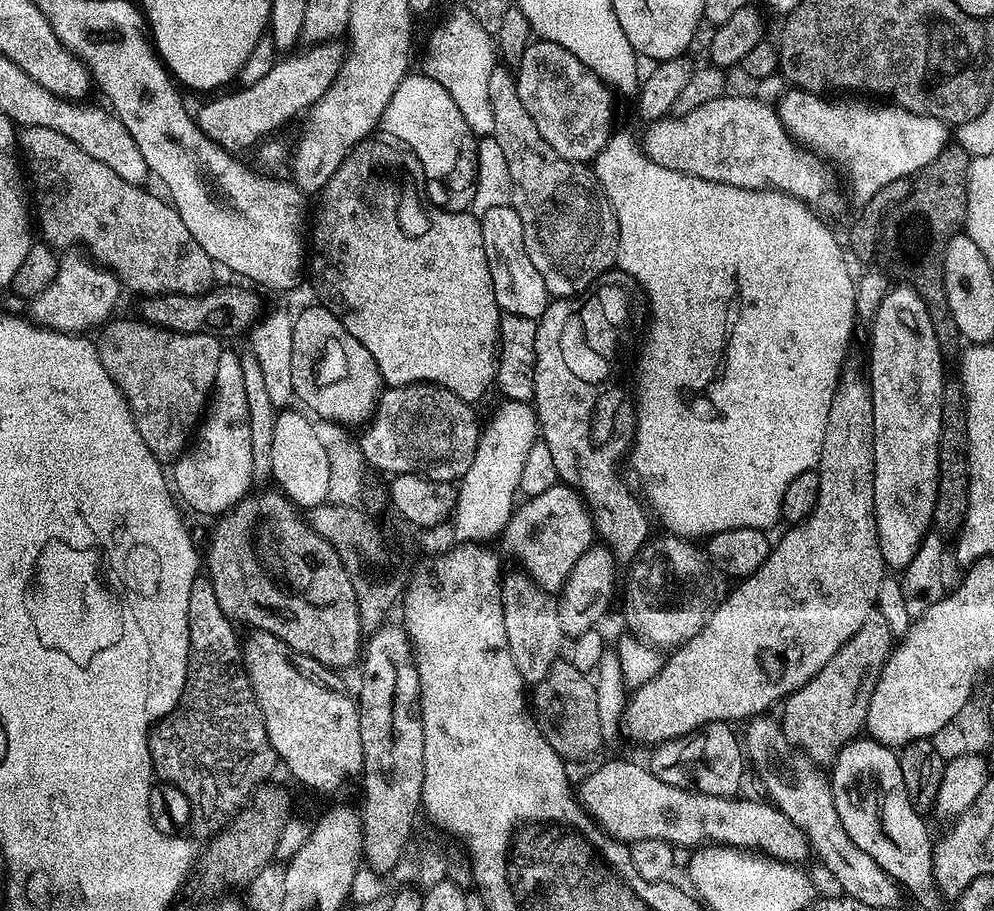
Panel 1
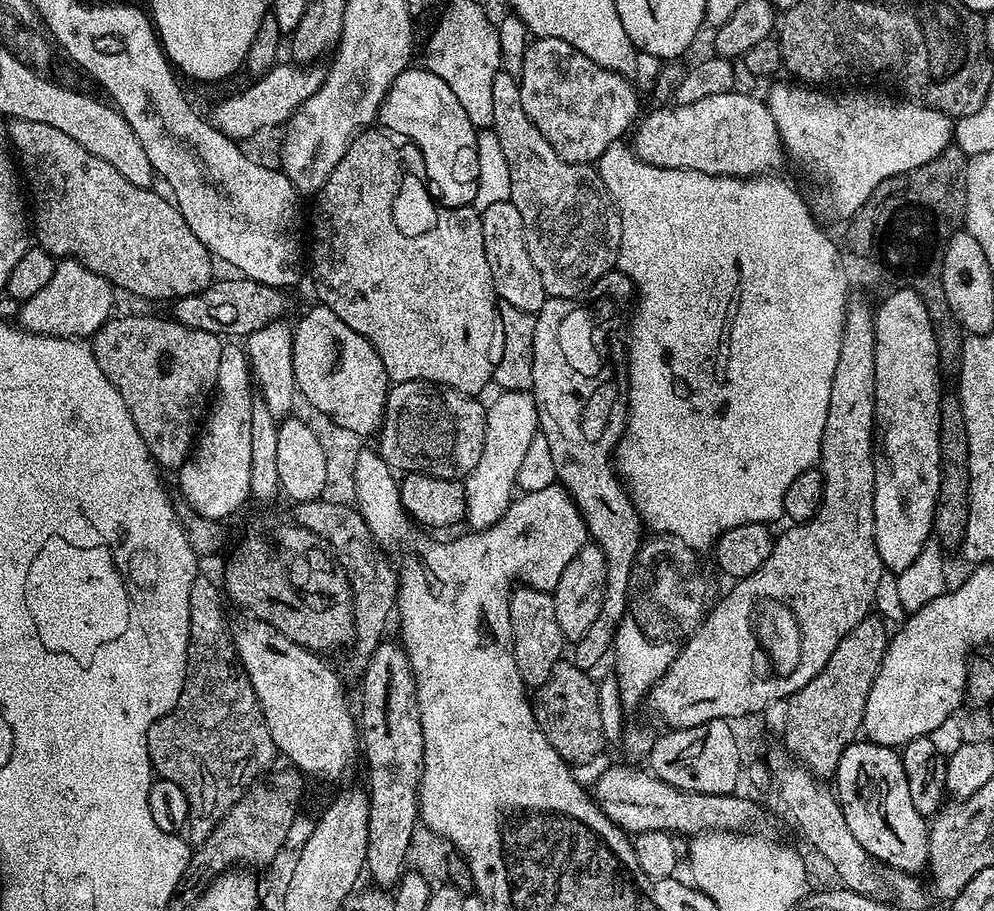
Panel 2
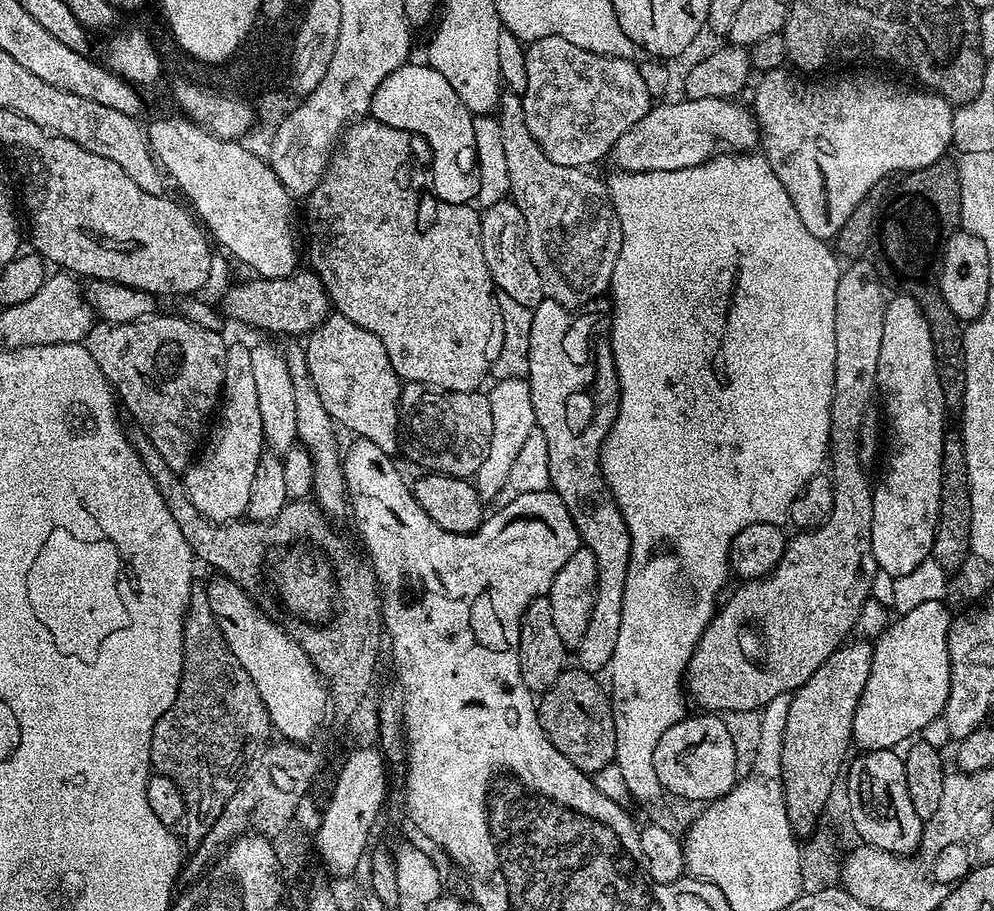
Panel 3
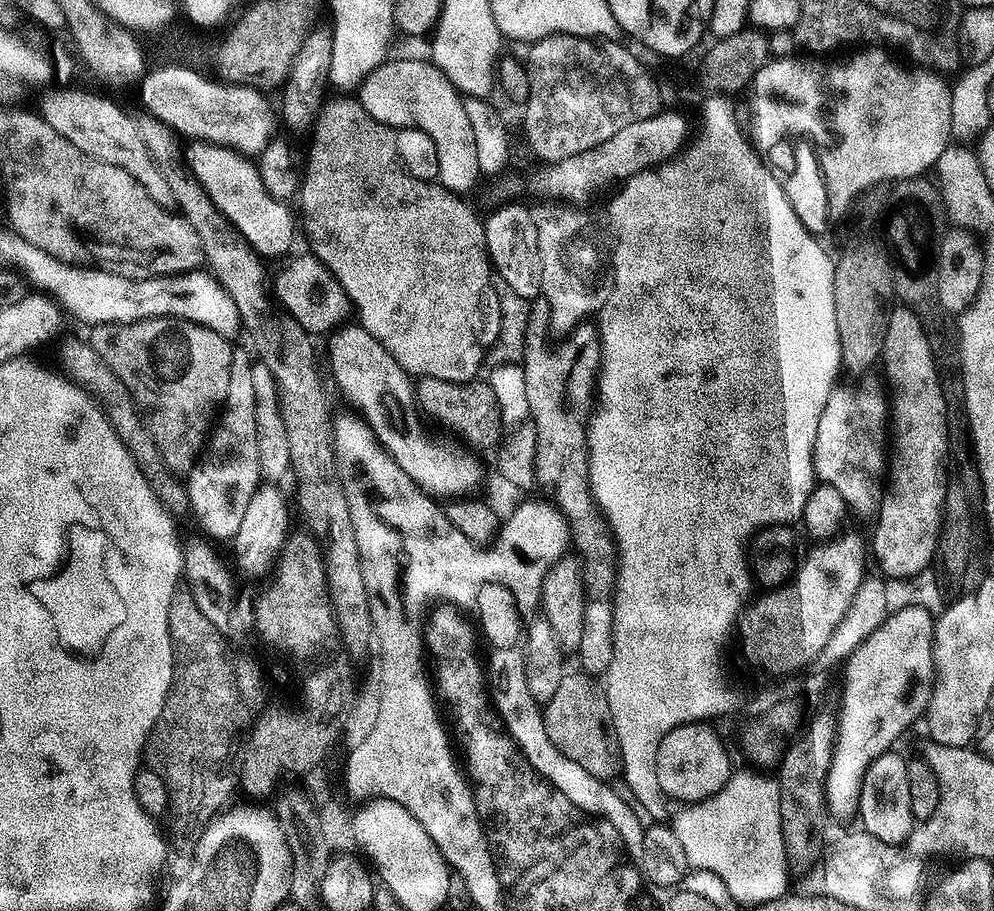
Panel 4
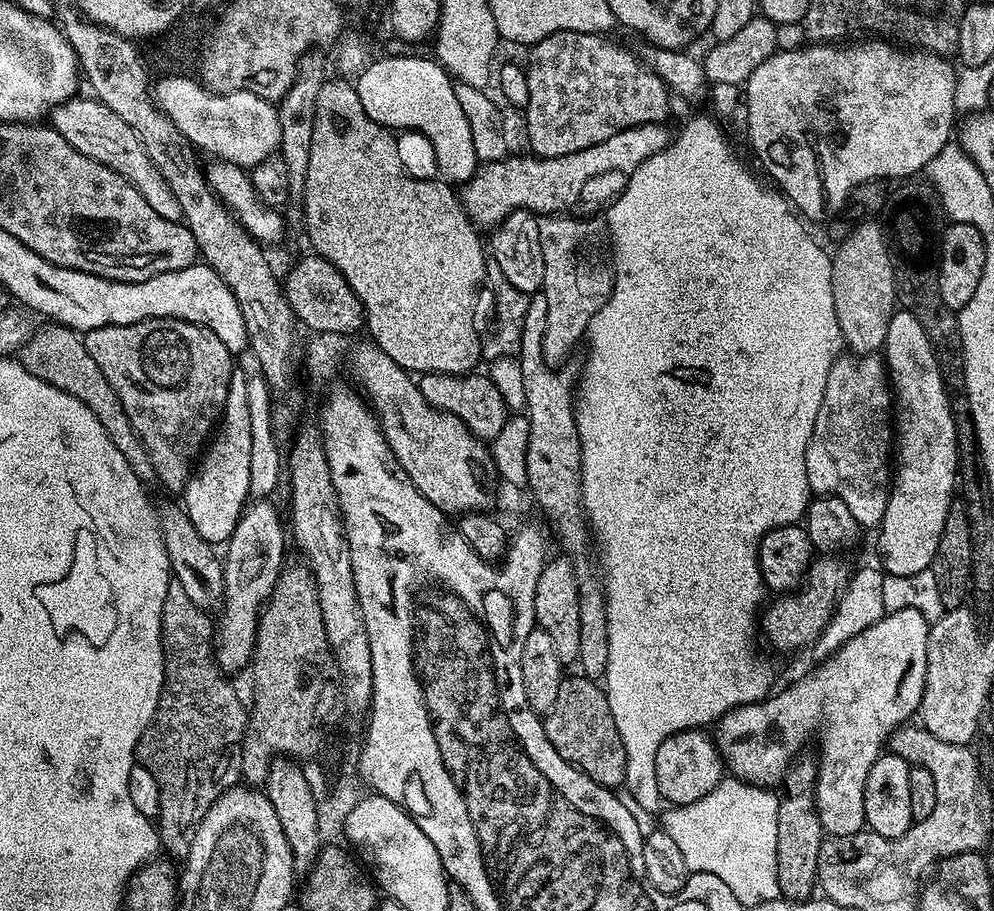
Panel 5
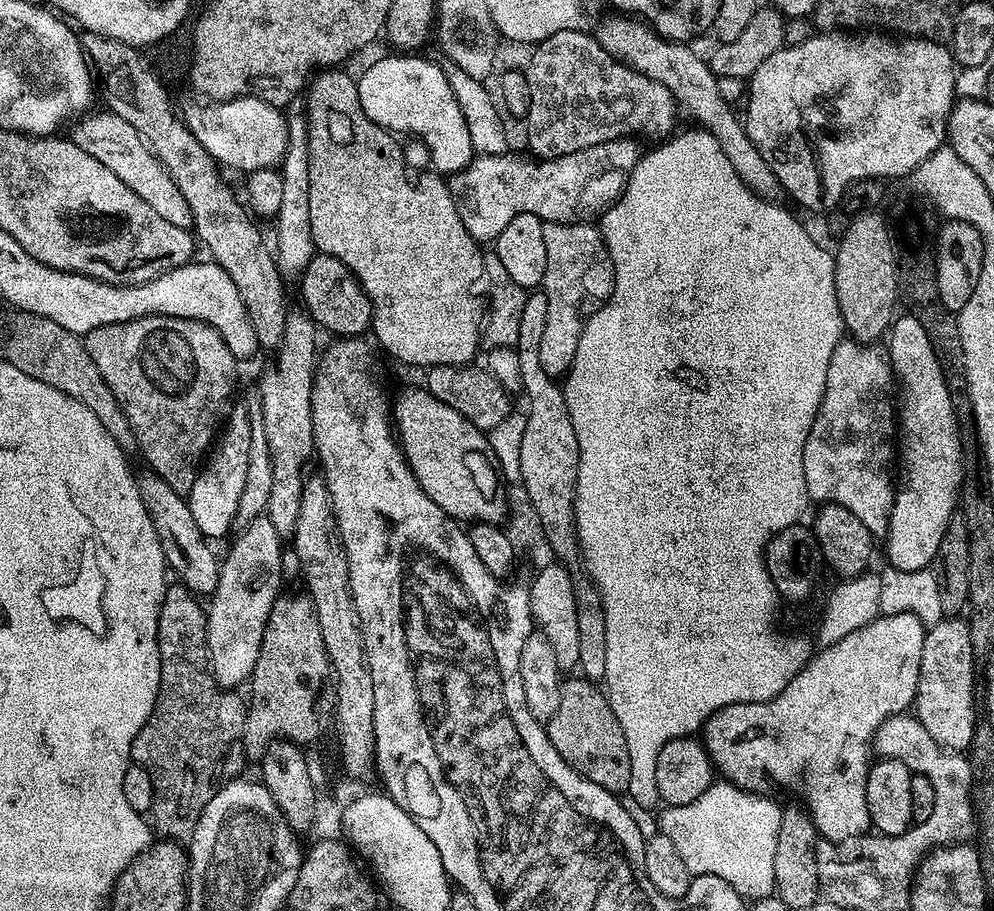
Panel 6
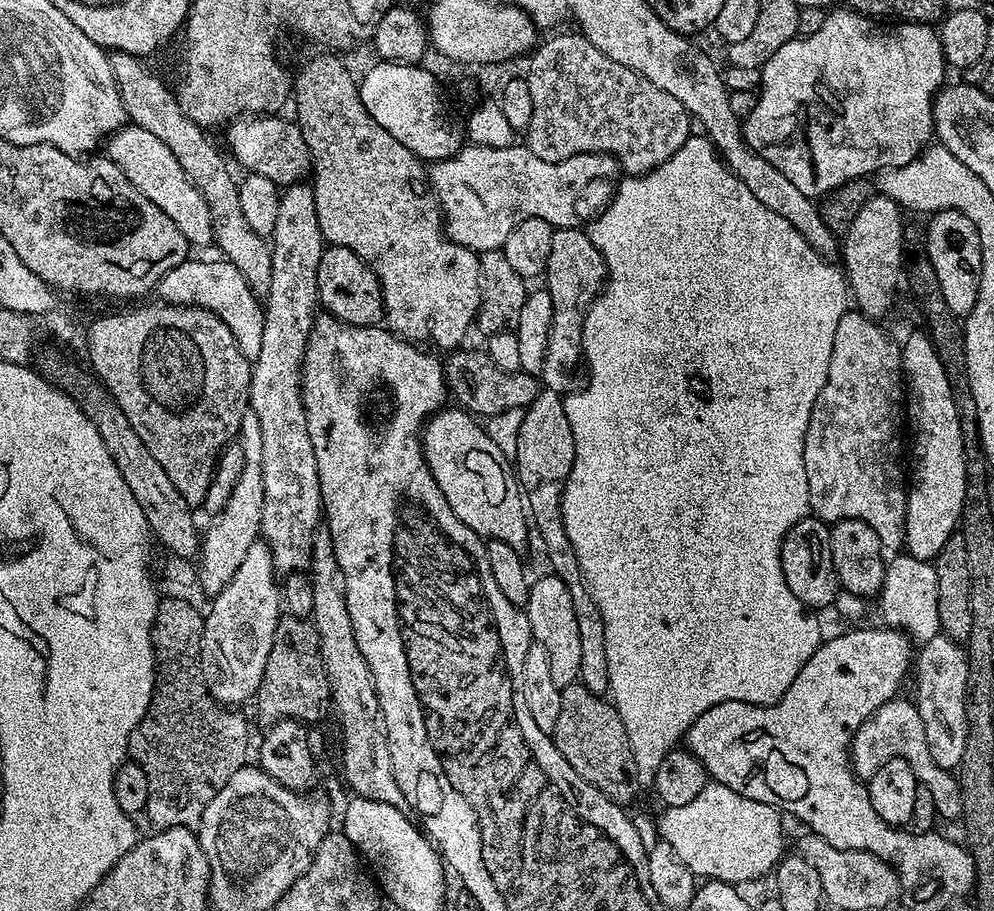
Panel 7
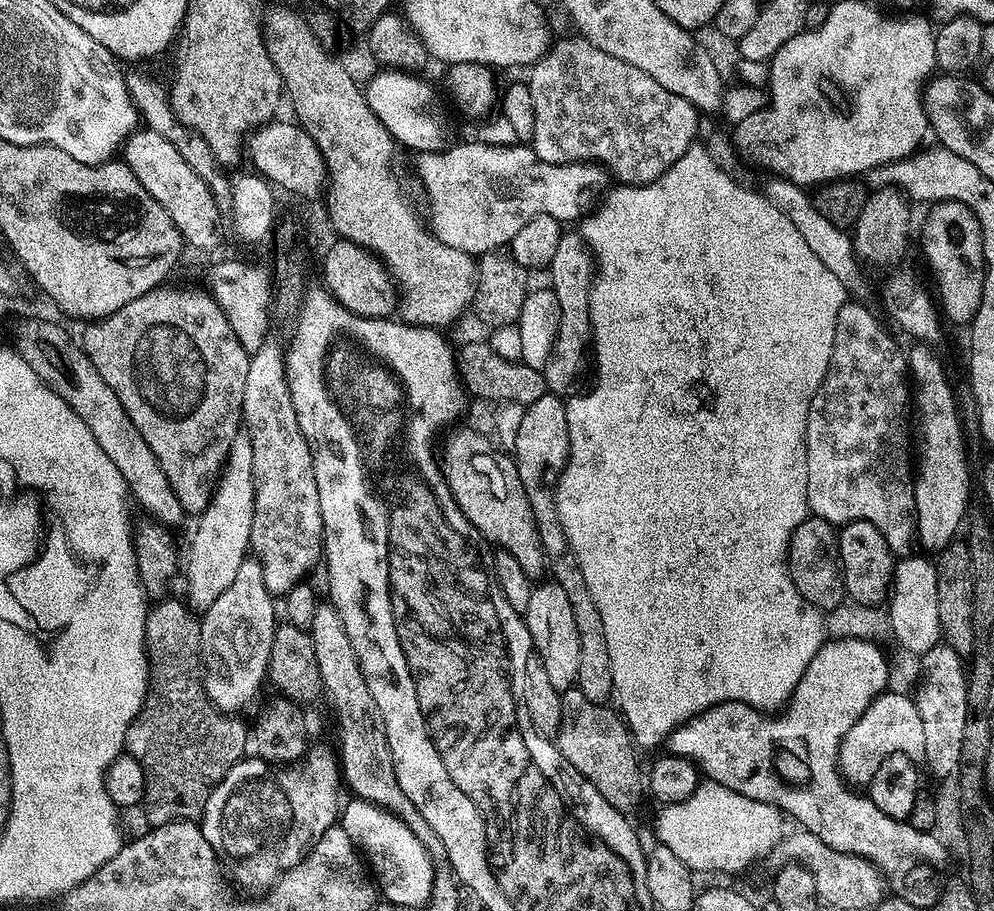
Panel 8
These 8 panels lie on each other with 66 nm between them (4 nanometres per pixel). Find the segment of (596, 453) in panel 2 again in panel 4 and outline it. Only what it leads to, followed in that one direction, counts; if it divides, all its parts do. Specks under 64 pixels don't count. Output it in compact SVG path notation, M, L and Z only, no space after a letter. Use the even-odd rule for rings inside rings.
M542 298L533 300L532 309L530 310L530 322L526 322L526 350L524 351L522 367L526 378L530 422L536 431L536 482L541 489L544 487L545 490L549 492L547 495L550 497L551 503L555 504L563 516L567 518L571 543L574 545L575 551L578 553L582 561L582 566L585 570L584 589L586 590L586 598L588 599L586 602L586 618L582 618L582 642L578 642L578 646L574 650L574 656L577 656L577 658L580 659L580 664L578 664L579 671L587 672L588 675L593 678L600 678L607 673L608 667L610 666L610 658L614 658L614 606L616 605L616 571L618 569L616 535L612 532L612 527L608 524L607 517L605 517L600 508L597 507L595 497L592 496L592 487L588 481L588 434L586 431L586 425L576 424L576 420L564 420L564 412L560 412L560 384L564 384L566 369L563 366L562 361L555 357L552 353L553 345L550 341L548 342L548 332L550 333L551 328L552 318L550 316L550 306Z

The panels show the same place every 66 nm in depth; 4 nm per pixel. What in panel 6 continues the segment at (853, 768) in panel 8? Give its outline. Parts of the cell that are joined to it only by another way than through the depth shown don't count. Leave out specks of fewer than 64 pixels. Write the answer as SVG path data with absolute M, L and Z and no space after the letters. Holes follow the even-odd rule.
M893 714L878 726L874 737L874 752L885 760L897 760L911 768L918 776L930 778L936 786L936 814L932 840L927 834L918 838L918 846L927 853L936 846L963 844L974 832L974 813L972 810L972 767L968 765L967 755L953 754L940 747L926 731L926 726L912 714Z

